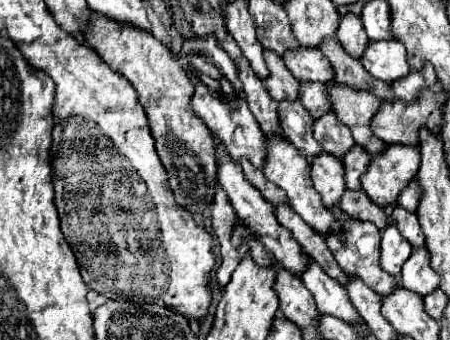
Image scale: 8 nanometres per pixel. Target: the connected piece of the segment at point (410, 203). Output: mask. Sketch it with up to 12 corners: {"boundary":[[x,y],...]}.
{"boundary":[[410,181],[398,205],[416,211],[420,193],[418,183]]}

